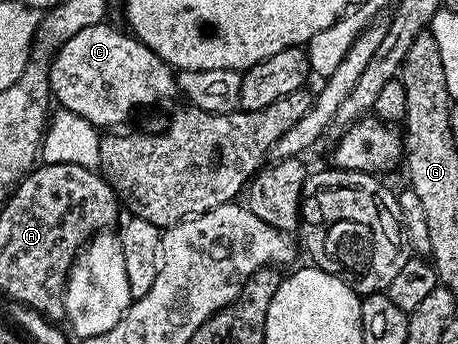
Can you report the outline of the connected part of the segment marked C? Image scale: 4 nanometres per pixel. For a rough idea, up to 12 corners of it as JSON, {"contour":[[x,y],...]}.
{"contour":[[109,23],[48,65],[61,108],[95,127],[178,93],[175,70]]}

